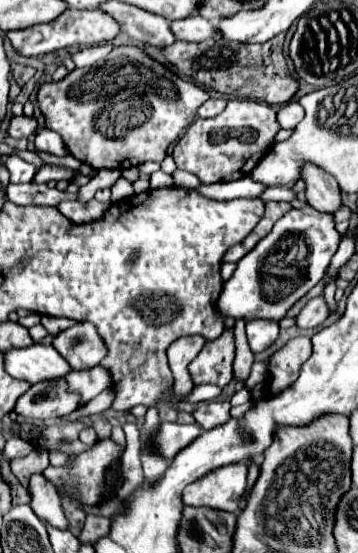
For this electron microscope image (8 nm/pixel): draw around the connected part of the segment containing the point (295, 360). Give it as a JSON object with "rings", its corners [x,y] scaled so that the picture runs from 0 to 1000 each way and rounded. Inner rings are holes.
{"rings":[[[816,611],[793,629],[754,644],[749,676],[754,676],[754,712],[793,705],[832,680],[838,658],[872,640],[866,611]]]}

